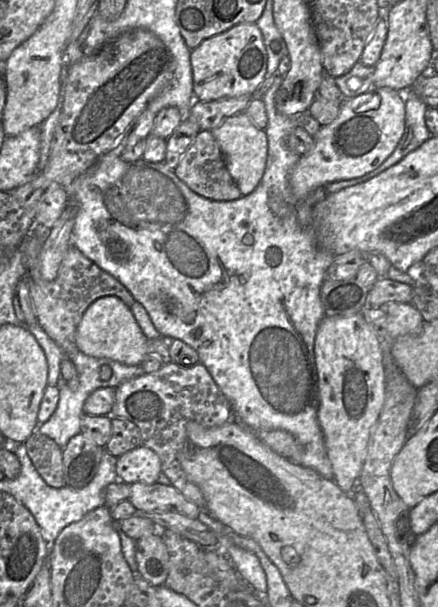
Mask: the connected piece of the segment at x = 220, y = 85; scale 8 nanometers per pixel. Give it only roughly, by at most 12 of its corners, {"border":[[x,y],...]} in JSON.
{"border":[[255,23],[190,55],[197,101],[254,95],[267,72]]}

